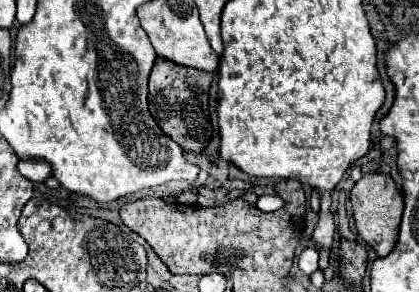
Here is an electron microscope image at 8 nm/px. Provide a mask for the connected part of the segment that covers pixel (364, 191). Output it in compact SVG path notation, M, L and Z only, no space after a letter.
M383 173L363 175L351 191L351 203L359 235L377 251L379 257L387 257L397 243L397 231L403 213L403 195L397 191L395 181Z

